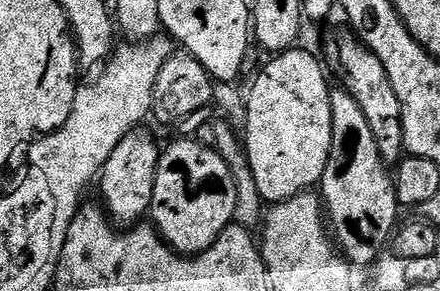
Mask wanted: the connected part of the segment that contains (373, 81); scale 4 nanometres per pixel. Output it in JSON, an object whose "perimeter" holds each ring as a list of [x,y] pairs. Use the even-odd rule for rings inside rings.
{"perimeter":[[[335,31],[332,35],[324,37],[323,51],[321,50],[322,62],[330,78],[342,90],[351,94],[353,101],[357,101],[357,105],[361,107],[361,113],[365,113],[365,121],[369,121],[371,137],[377,145],[377,153],[384,163],[398,164],[404,154],[403,140],[399,134],[399,102],[395,99],[381,61],[377,61],[374,53],[368,51],[354,34],[344,31]]]}

